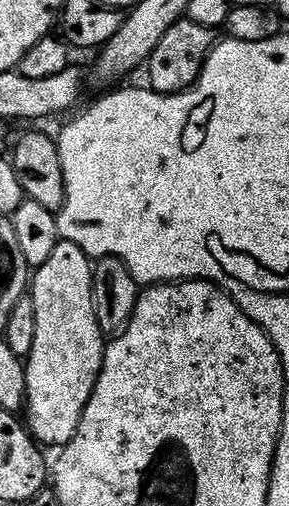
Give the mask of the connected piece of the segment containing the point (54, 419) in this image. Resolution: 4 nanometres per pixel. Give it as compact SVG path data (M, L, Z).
M59 240L50 251L46 263L35 266L30 277L30 296L33 301L34 337L24 362L24 404L23 416L26 428L41 446L63 445L74 435L78 419L82 419L82 407L94 391L98 371L102 367L102 355L106 344L105 334L101 332L91 303L91 281L93 262L74 243Z

